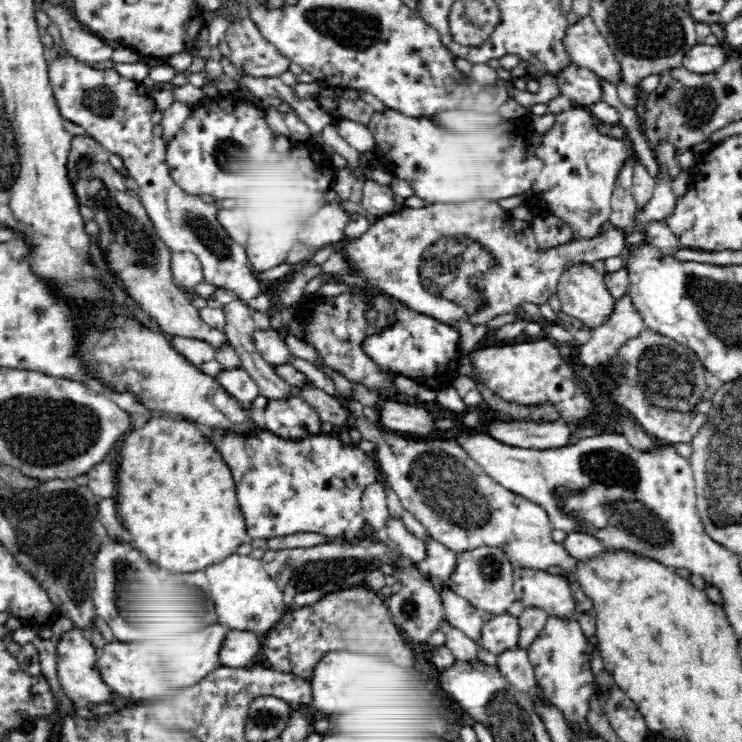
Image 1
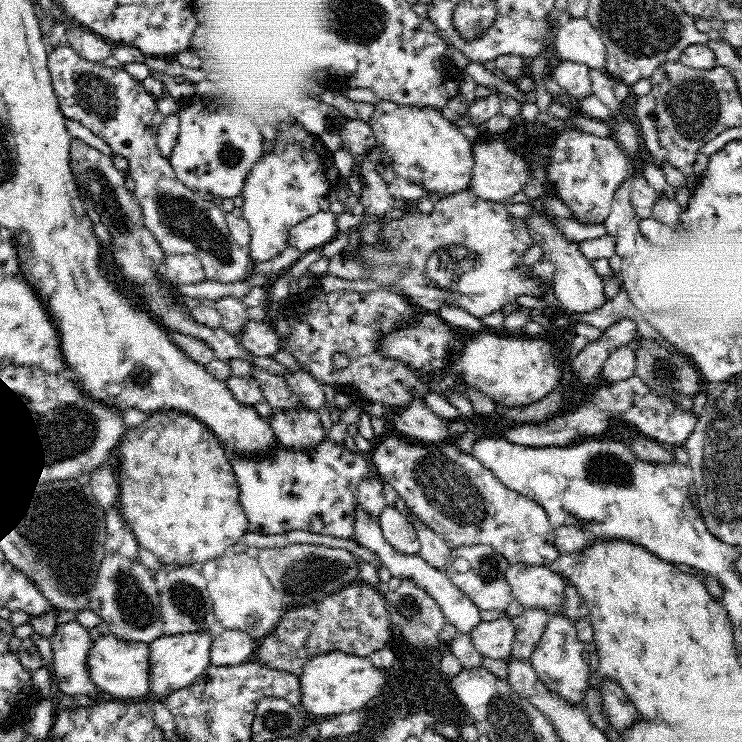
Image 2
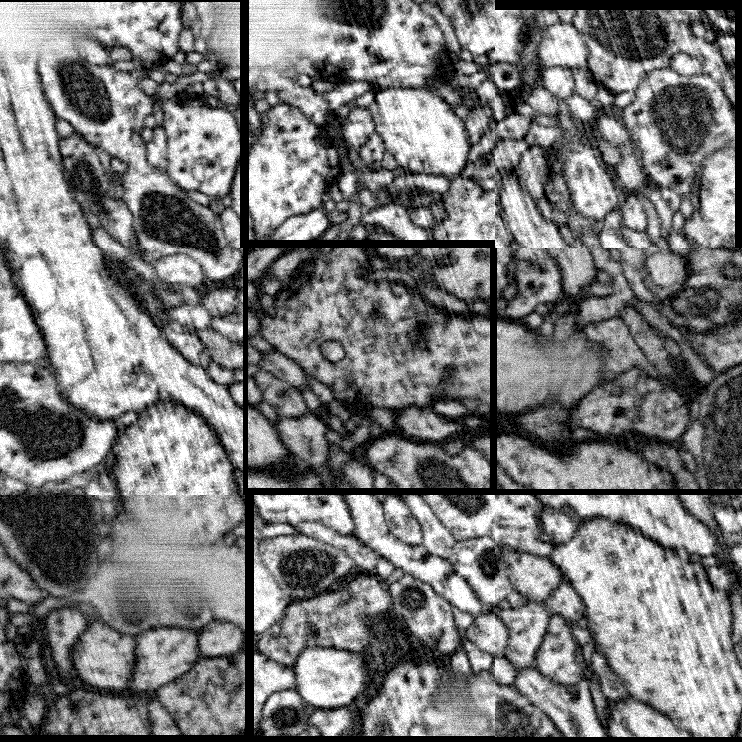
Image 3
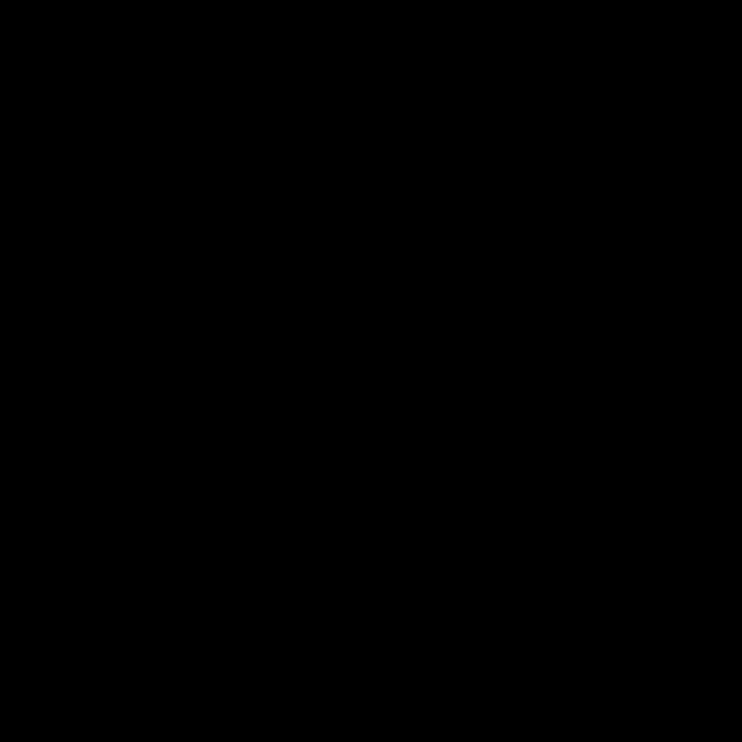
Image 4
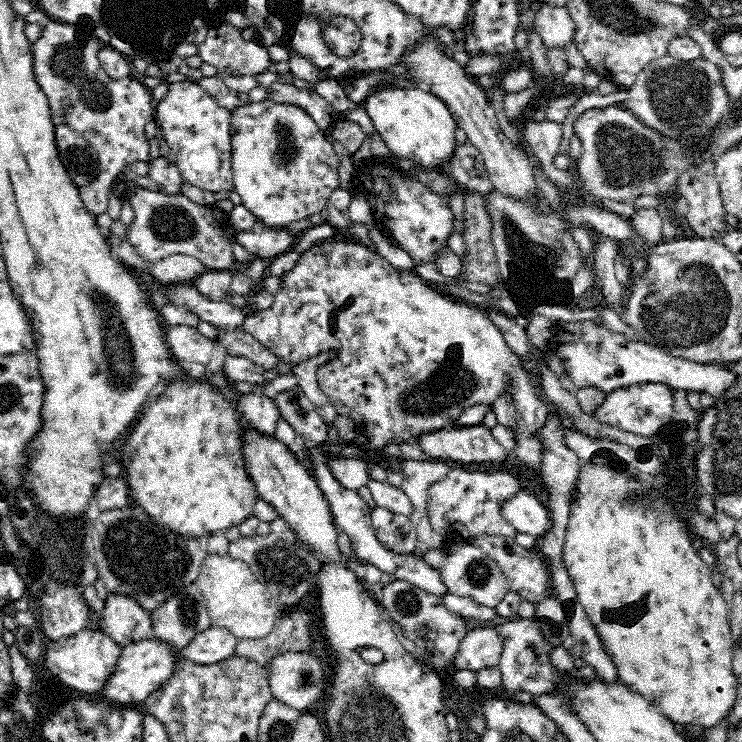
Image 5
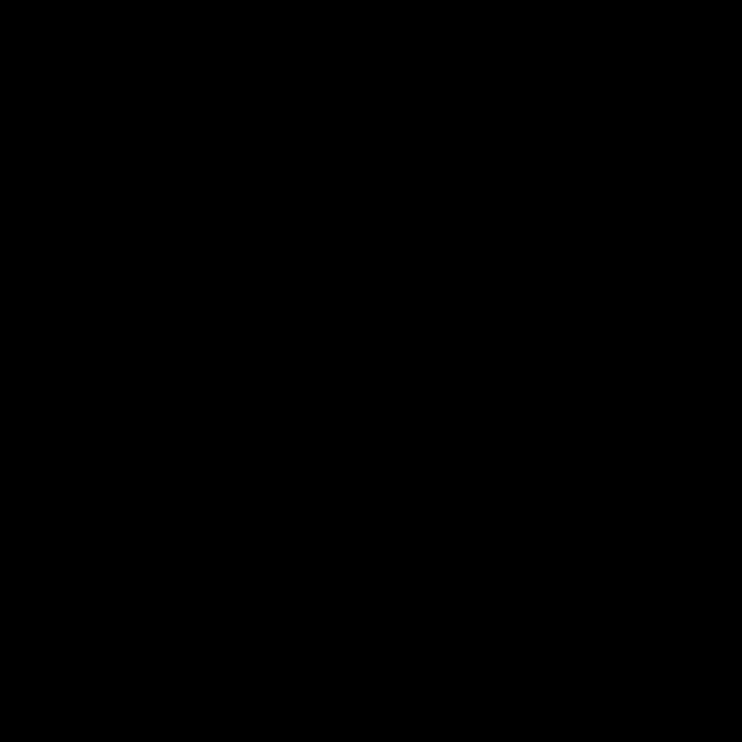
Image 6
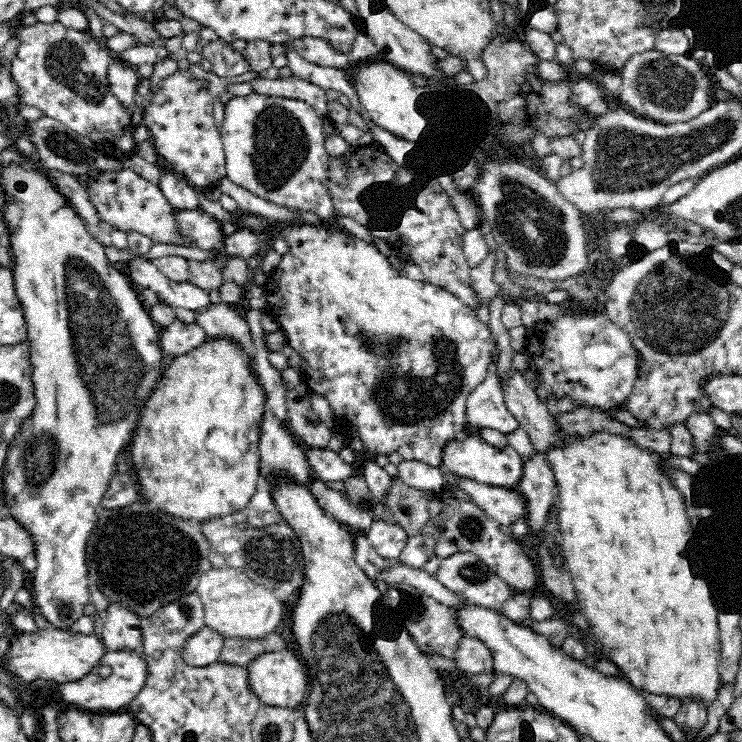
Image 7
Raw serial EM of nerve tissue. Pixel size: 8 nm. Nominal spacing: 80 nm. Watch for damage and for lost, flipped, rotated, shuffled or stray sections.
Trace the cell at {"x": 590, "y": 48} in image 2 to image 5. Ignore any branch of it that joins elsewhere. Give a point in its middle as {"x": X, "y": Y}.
{"x": 553, "y": 24}

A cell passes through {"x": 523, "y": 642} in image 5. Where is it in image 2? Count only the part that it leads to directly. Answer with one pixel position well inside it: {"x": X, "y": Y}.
{"x": 530, "y": 626}

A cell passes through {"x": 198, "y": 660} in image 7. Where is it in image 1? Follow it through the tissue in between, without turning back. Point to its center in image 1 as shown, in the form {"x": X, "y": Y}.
{"x": 242, "y": 648}

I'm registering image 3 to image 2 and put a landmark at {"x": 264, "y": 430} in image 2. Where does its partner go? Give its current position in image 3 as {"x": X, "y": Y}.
{"x": 259, "y": 423}

